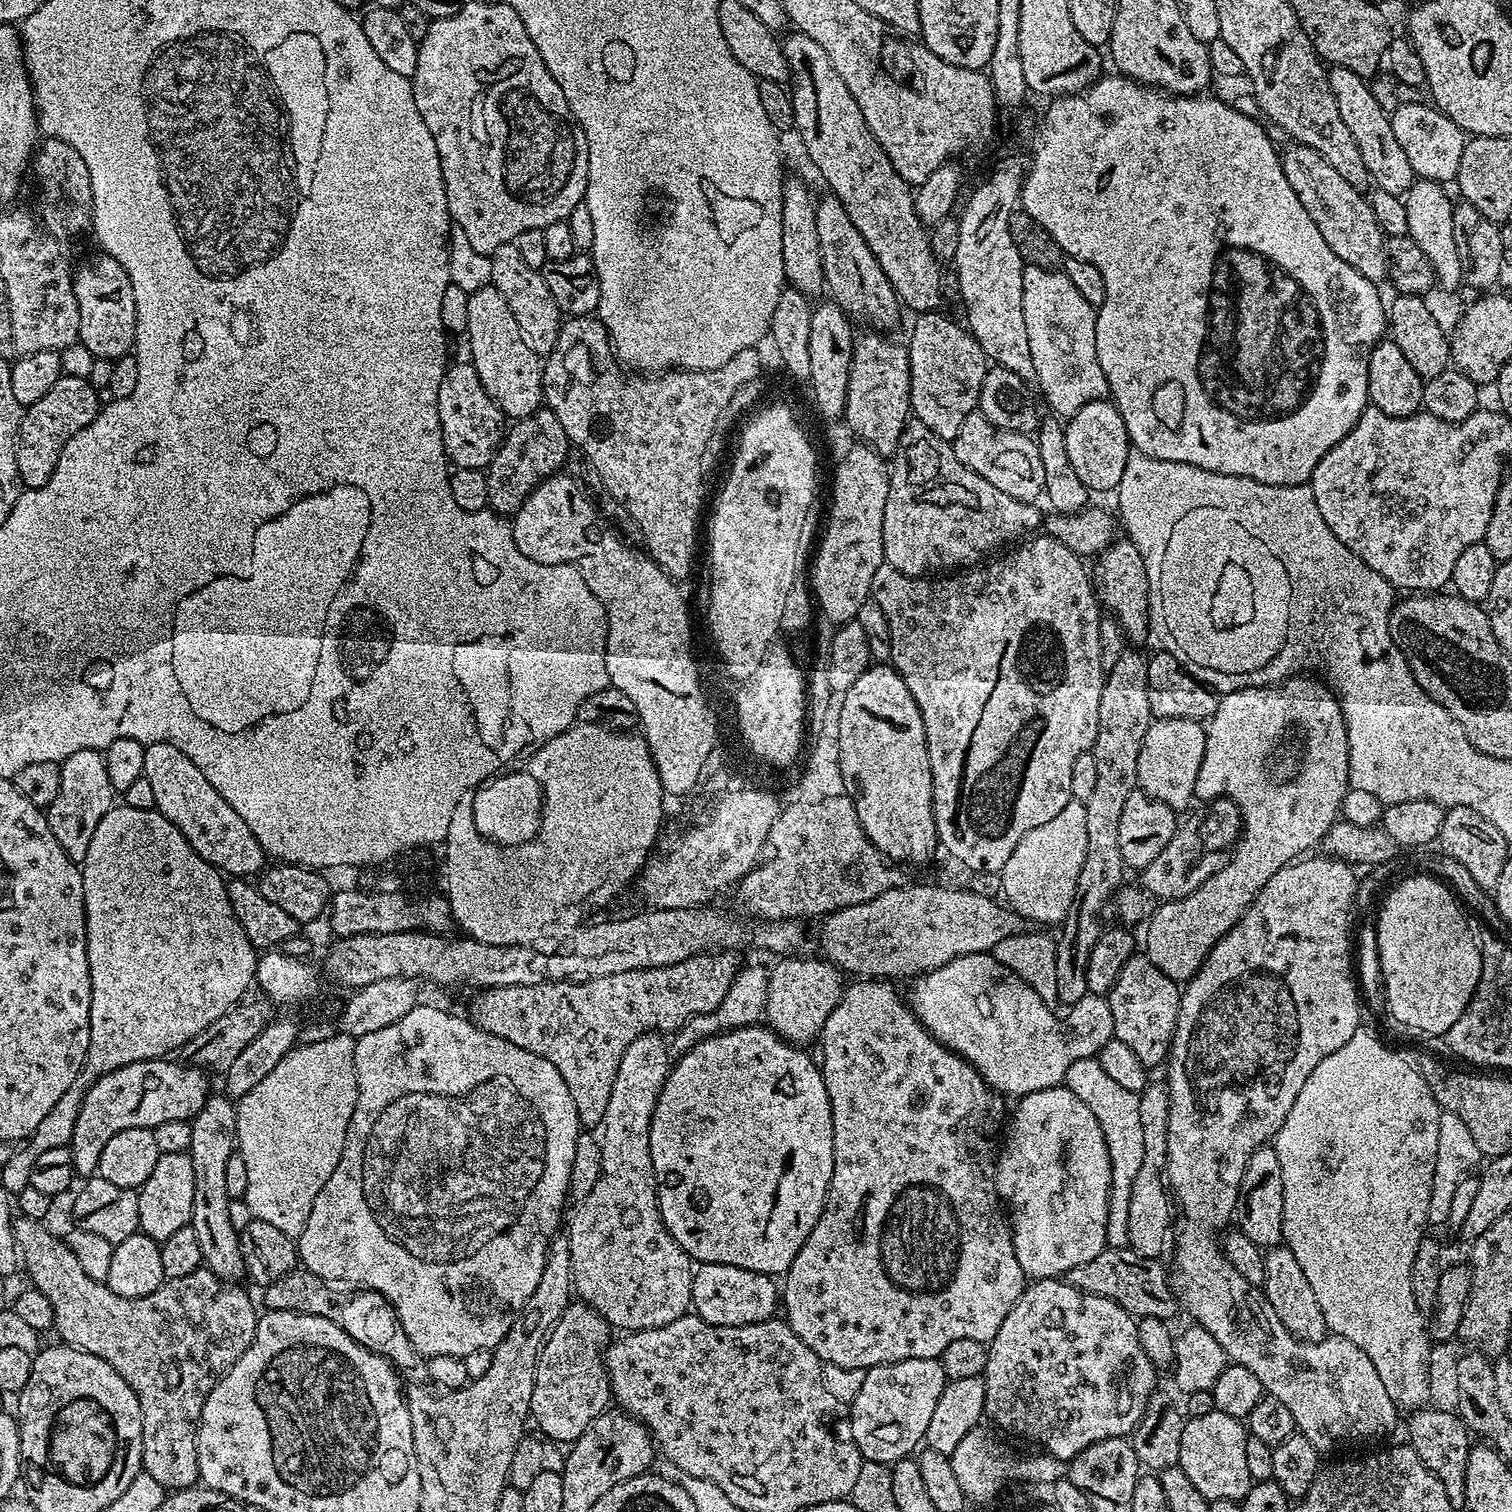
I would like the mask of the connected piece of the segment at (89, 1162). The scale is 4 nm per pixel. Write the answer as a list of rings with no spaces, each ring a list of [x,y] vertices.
[[[172,1058],[143,1060],[97,1075],[83,1093],[76,1121],[72,1123],[70,1147],[76,1175],[87,1178],[99,1169],[102,1146],[122,1130],[151,1128],[160,1130],[163,1124],[191,1121],[208,1101],[209,1073],[205,1069],[177,1062]]]

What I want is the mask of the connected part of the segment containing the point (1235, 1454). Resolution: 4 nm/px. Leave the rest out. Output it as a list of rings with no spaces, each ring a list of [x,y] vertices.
[[[1215,1411],[1185,1419],[1178,1466],[1186,1478],[1190,1478],[1198,1494],[1202,1494],[1208,1501],[1218,1498],[1241,1501],[1254,1483],[1246,1466],[1248,1438],[1245,1425],[1230,1418],[1230,1414]]]

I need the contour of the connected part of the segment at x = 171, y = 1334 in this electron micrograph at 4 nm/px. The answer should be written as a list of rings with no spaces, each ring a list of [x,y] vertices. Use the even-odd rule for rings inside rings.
[[[25,1216],[13,1219],[16,1247],[22,1268],[28,1271],[31,1287],[36,1288],[54,1306],[54,1332],[69,1348],[82,1348],[102,1358],[134,1390],[142,1410],[142,1470],[166,1490],[193,1487],[200,1480],[198,1470],[198,1442],[196,1430],[200,1423],[202,1406],[218,1381],[246,1354],[254,1342],[258,1311],[252,1305],[248,1292],[236,1282],[218,1278],[209,1268],[201,1266],[194,1274],[165,1280],[154,1294],[142,1298],[122,1298],[114,1294],[107,1283],[89,1278],[78,1258],[70,1254],[67,1243],[48,1229],[47,1223]]]

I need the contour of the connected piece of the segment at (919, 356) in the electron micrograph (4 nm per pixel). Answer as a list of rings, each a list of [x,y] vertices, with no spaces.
[[[941,311],[921,312],[915,317],[916,321],[912,324],[912,333],[906,339],[906,347],[908,349],[908,361],[910,362],[910,412],[915,419],[922,422],[922,426],[926,426],[926,430],[934,430],[934,434],[938,434],[938,438],[951,441],[958,434],[958,429],[962,427],[962,422],[966,418],[966,414],[977,411],[980,403],[980,391],[982,390],[982,378],[988,373],[990,361],[984,355],[982,346],[978,346],[978,342],[974,339],[971,332],[963,323],[955,324],[948,316],[942,316]]]

